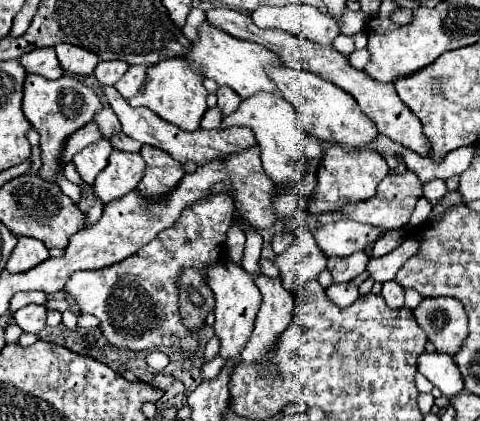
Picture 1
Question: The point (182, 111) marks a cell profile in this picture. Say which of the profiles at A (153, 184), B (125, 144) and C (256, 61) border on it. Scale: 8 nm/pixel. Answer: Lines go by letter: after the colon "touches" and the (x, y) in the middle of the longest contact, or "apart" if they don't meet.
A: apart
B: apart
C: touches (195, 67)

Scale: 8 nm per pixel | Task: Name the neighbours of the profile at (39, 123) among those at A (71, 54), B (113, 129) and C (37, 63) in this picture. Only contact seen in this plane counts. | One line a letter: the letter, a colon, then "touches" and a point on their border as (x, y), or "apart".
A: touches (72, 75)
B: touches (98, 113)
C: touches (45, 77)

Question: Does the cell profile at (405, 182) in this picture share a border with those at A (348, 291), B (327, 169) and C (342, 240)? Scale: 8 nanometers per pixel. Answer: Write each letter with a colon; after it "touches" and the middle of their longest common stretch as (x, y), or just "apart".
A: apart
B: touches (360, 201)
C: touches (362, 223)

